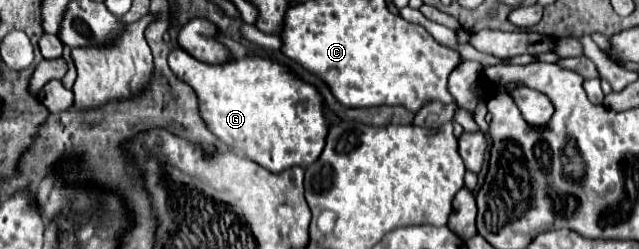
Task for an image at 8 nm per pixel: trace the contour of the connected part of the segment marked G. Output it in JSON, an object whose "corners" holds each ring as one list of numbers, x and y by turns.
{"corners":[[173,50,169,54,169,66,181,80,189,82,199,100,199,114,205,120,207,128,229,148,245,154,247,158,259,162,263,168,271,172,283,172,291,166,307,168,313,164,319,154,323,152,325,138,329,126,323,118,323,98,311,84,303,82,301,78,291,78,283,66,275,66,275,62,263,62,263,58,241,58,237,62,227,64,203,64,197,62,183,50]]}

